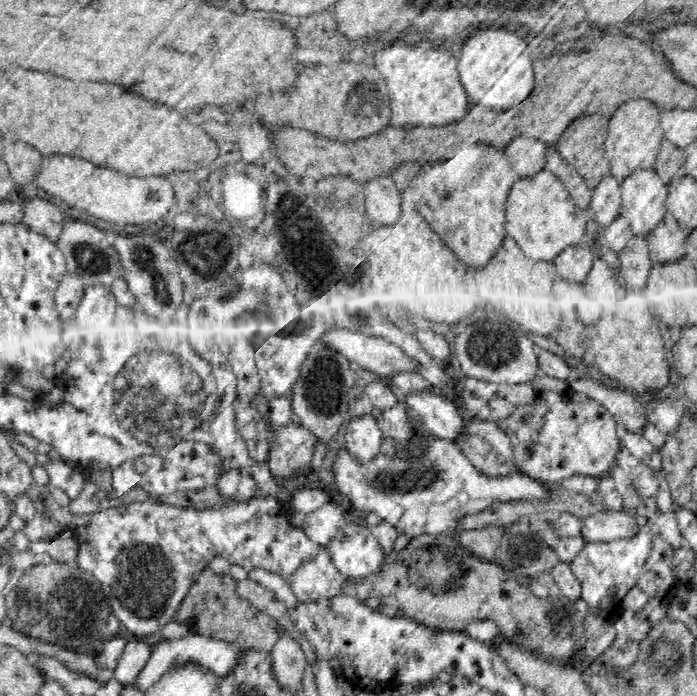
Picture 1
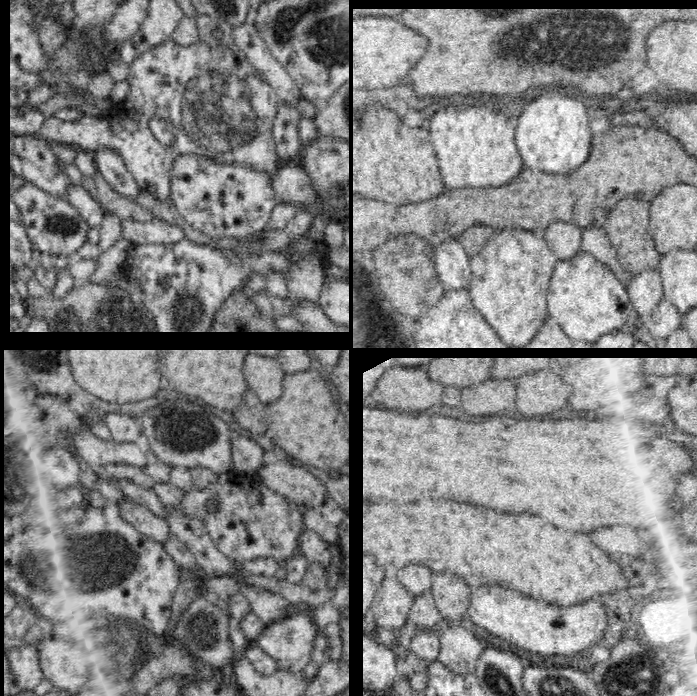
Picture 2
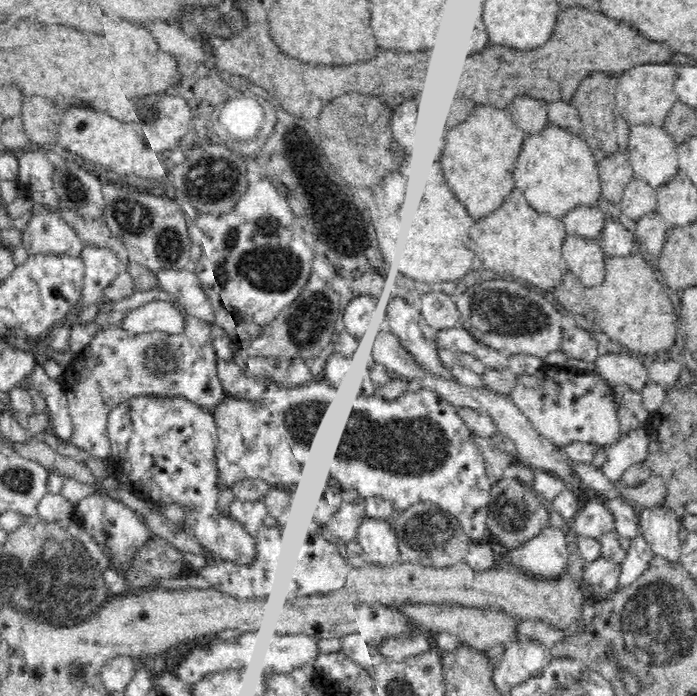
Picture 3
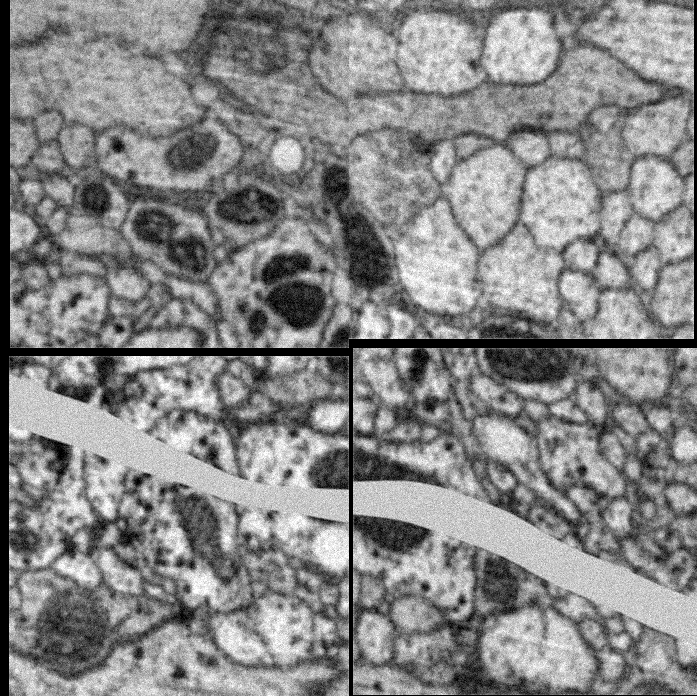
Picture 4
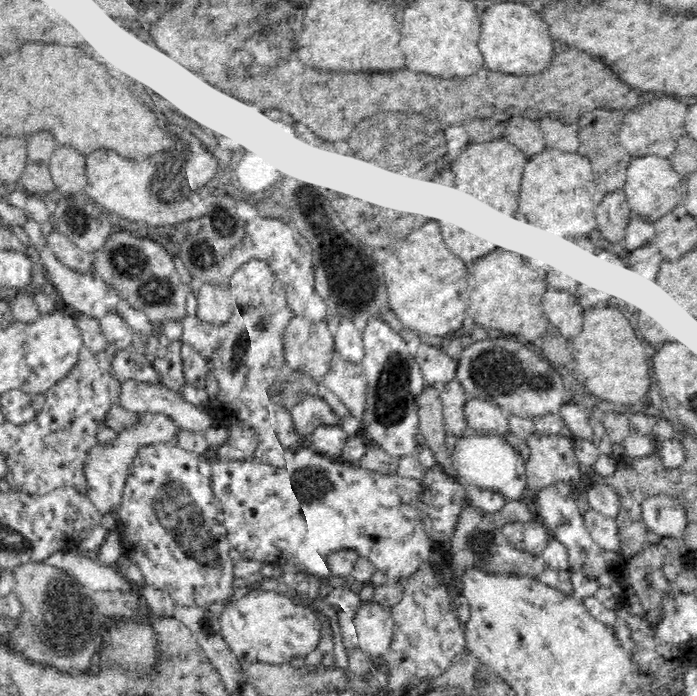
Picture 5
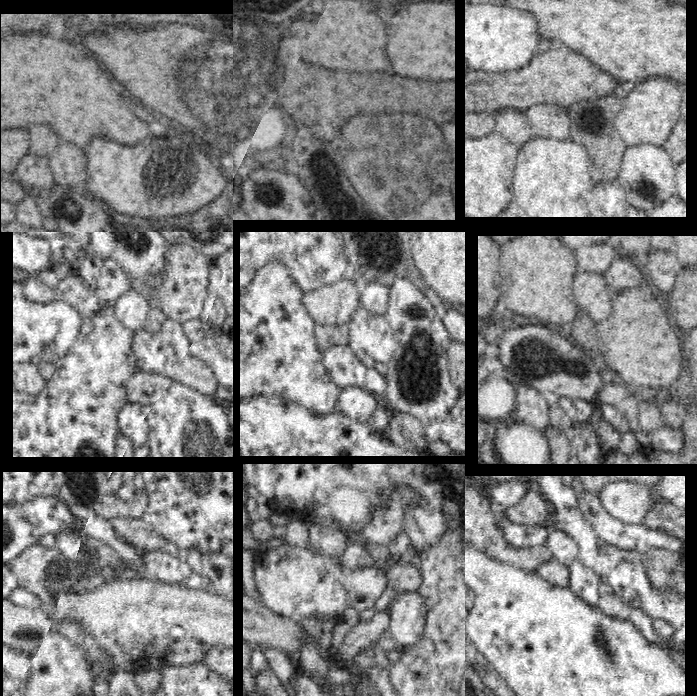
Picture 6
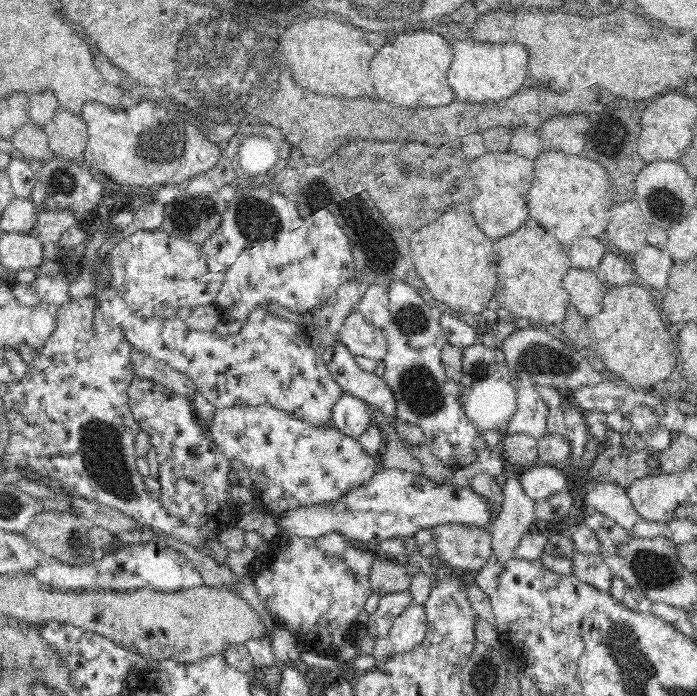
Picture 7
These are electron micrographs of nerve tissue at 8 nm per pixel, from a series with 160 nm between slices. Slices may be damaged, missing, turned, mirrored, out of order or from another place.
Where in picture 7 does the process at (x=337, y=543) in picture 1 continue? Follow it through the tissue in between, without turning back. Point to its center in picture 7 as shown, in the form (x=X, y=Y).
(x=408, y=632)

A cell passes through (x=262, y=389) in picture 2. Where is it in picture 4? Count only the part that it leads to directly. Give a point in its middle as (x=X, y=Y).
(x=579, y=289)

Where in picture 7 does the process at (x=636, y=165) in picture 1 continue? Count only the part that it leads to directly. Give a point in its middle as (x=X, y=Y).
(x=668, y=126)

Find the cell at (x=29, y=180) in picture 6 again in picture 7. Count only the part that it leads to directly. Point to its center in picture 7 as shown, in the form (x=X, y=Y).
(x=30, y=140)

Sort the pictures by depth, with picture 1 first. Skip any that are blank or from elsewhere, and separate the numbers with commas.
1, 2, 3, 4, 5, 6, 7

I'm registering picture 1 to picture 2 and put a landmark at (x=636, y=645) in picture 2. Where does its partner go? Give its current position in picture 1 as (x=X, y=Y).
(x=211, y=207)

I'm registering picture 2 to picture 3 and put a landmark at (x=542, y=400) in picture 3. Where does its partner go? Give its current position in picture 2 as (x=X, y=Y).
(x=225, y=511)

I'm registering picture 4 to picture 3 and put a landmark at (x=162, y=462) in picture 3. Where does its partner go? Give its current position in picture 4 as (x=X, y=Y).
(x=174, y=524)

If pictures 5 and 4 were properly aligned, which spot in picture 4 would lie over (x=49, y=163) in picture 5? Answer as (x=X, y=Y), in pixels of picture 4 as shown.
(x=62, y=132)

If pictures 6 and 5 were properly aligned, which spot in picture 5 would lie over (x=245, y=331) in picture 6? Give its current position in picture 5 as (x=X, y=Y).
(x=226, y=387)

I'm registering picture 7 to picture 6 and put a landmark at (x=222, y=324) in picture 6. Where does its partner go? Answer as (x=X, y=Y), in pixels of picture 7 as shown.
(x=214, y=339)

